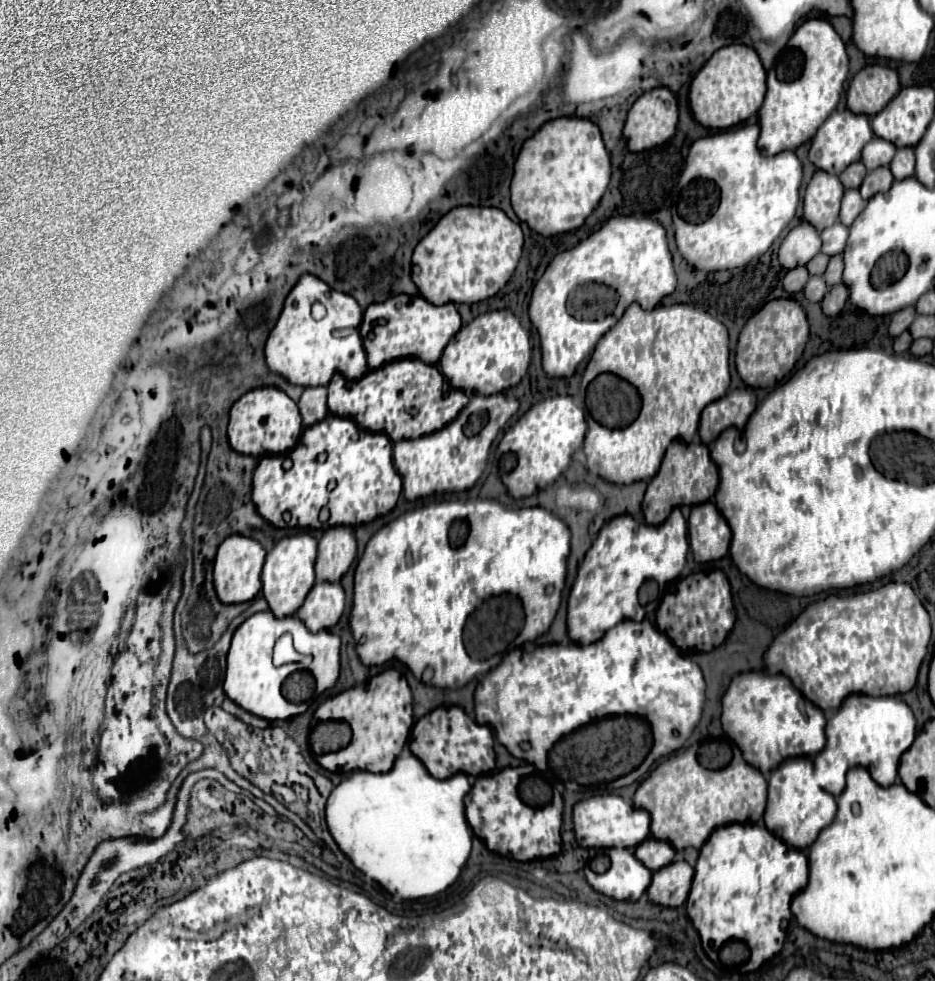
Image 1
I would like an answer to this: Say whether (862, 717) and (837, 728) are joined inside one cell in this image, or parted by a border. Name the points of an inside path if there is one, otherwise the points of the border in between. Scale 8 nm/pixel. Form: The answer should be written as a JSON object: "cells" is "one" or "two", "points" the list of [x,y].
{"cells":"one","points":[[858,725]]}

